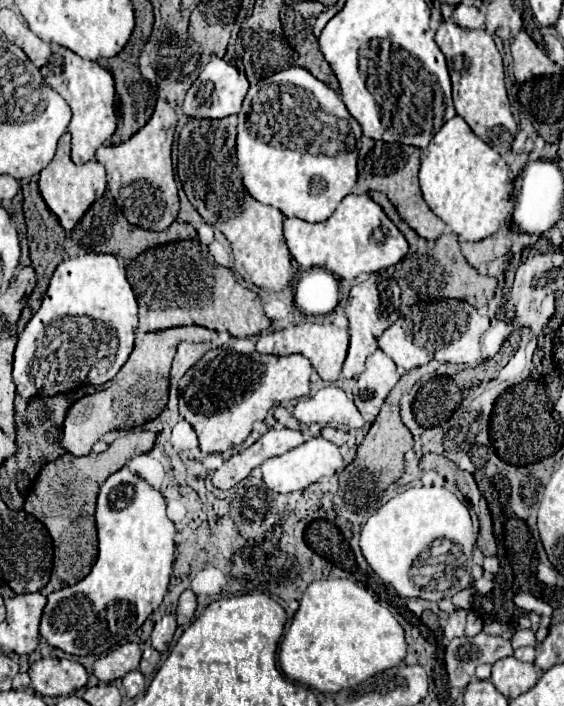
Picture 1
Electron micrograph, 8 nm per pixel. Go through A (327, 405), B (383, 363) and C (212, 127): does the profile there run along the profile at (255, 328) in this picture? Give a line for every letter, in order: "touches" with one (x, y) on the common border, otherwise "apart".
A: apart
B: apart
C: touches (237, 275)

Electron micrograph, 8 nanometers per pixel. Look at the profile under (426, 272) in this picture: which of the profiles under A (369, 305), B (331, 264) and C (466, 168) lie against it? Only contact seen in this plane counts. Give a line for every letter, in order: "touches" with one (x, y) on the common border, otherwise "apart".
A: touches (400, 289)
B: touches (393, 223)
C: touches (455, 233)

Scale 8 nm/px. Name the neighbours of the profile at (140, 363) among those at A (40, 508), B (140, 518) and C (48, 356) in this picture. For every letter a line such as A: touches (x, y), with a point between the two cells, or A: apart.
A: touches (76, 455)
B: apart
C: touches (123, 364)

